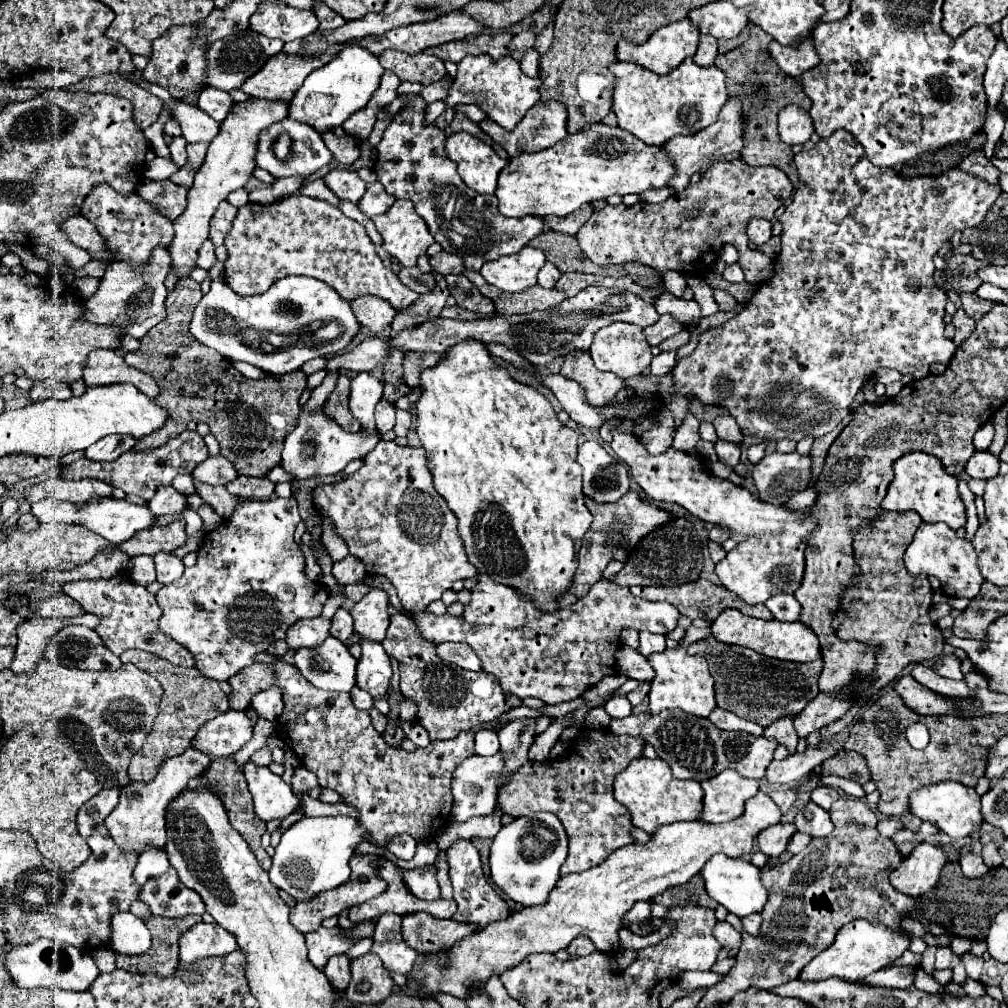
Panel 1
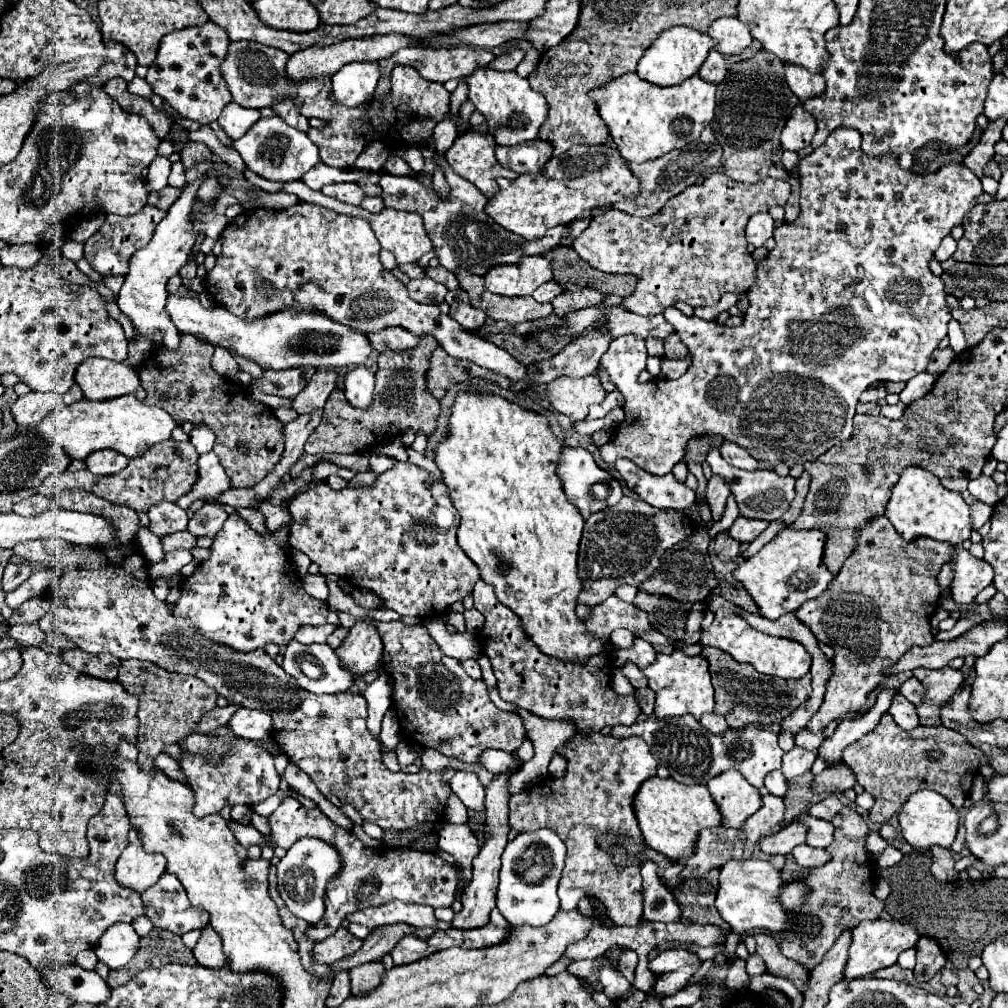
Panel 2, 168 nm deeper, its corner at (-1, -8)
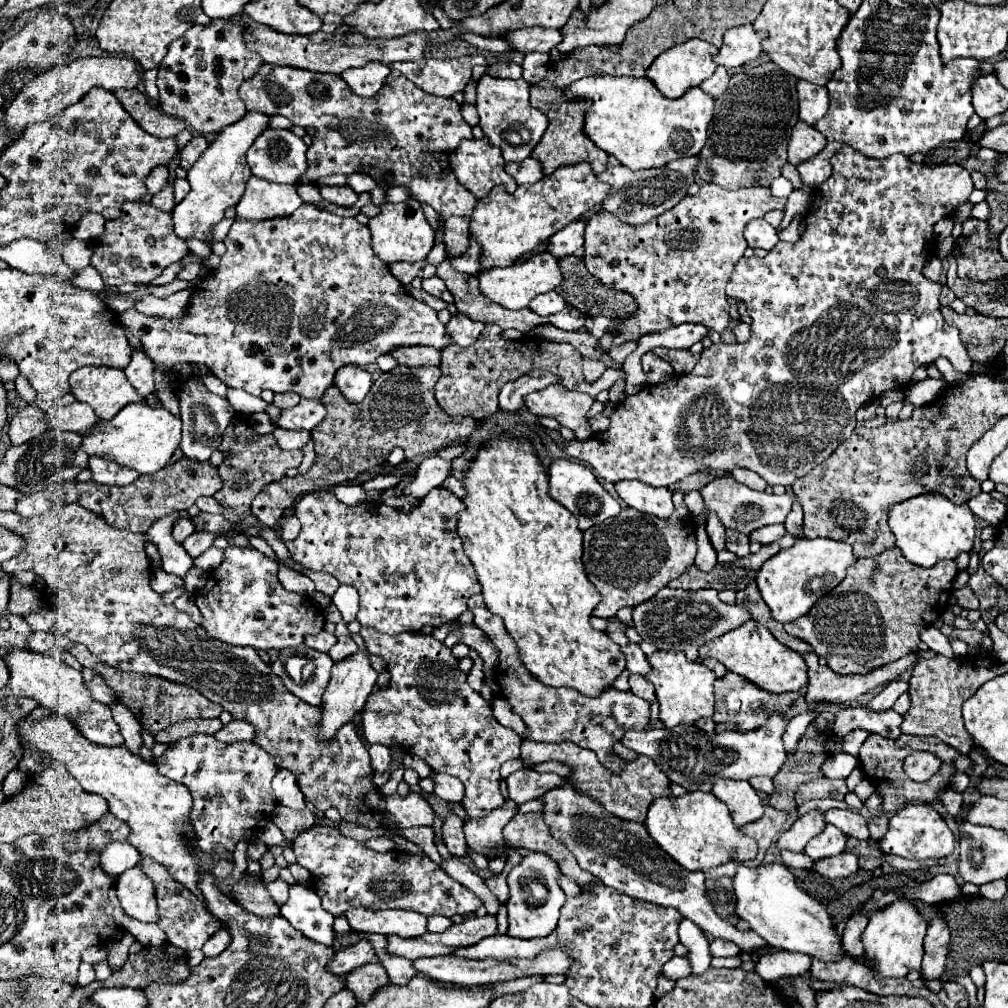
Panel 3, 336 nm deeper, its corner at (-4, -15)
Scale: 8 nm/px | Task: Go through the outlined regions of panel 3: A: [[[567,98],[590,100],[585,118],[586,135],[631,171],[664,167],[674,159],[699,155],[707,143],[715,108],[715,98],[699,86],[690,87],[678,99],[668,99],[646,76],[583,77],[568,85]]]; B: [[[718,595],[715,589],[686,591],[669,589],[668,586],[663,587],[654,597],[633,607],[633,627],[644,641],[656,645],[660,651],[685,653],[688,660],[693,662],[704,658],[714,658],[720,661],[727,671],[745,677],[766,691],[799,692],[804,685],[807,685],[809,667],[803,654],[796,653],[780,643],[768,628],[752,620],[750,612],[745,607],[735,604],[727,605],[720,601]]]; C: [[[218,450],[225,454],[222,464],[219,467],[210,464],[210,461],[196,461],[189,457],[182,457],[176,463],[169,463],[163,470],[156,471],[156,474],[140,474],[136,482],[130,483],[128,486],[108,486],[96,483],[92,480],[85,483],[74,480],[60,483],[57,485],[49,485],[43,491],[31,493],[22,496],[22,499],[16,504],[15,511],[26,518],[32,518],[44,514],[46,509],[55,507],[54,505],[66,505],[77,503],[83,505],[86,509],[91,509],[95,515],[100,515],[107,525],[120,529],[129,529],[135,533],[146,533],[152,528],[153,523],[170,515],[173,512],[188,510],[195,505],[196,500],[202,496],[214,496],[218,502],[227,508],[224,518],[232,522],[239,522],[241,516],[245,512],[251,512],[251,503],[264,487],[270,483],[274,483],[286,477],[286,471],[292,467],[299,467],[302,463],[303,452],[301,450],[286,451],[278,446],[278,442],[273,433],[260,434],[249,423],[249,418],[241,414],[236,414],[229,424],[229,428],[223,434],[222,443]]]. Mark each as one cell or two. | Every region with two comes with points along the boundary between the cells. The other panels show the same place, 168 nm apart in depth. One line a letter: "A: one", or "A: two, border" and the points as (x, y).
A: one
B: two, border (750, 619), (707, 640), (698, 649), (699, 658)
C: two, border (217, 467), (216, 470), (221, 486), (212, 495)

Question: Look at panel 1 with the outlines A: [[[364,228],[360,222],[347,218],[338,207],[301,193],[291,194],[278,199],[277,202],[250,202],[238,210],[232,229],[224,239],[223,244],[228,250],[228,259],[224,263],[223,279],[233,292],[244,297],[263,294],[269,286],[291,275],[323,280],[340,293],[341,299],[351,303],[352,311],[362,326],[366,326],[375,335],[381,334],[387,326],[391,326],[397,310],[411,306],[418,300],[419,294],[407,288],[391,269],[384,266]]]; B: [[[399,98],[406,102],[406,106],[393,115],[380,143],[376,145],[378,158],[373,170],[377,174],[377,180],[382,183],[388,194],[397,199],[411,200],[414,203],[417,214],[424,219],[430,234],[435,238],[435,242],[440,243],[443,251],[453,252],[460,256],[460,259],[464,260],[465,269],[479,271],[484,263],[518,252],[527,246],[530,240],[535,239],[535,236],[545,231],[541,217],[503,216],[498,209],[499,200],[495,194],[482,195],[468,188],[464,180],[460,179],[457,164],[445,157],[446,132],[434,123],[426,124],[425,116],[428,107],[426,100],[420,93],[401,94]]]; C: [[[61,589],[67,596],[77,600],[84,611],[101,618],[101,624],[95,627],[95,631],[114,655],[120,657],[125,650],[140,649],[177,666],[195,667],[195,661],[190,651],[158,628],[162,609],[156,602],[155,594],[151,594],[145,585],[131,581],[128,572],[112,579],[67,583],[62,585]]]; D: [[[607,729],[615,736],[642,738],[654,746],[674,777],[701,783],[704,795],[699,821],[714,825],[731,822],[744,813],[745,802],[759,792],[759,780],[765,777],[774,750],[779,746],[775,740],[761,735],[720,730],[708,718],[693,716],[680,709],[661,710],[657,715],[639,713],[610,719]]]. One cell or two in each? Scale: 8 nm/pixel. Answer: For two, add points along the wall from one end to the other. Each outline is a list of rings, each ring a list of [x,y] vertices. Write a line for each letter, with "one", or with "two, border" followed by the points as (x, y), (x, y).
A: two, border (350, 302), (362, 294), (377, 295), (385, 299), (396, 310)
B: one
C: one
D: two, border (758, 780), (745, 777), (734, 769), (727, 768), (700, 782)

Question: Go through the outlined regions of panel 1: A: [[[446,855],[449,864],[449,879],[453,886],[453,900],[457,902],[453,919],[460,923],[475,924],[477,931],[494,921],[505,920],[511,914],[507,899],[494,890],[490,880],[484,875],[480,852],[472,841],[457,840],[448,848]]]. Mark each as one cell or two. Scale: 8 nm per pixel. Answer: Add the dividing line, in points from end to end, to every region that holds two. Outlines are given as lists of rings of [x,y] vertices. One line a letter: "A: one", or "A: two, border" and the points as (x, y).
A: one

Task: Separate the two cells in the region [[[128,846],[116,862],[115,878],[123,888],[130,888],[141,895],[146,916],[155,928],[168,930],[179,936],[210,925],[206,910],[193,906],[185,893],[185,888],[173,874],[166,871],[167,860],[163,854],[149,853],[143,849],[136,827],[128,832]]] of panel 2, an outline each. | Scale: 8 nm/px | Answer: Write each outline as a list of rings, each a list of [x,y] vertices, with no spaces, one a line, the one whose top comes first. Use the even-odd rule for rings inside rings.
[[[136,827],[128,832],[128,846],[116,862],[115,878],[123,888],[142,895],[158,882],[166,872],[167,860],[163,854],[149,853],[143,849]]]
[[[167,871],[142,893],[141,900],[146,916],[155,928],[181,936],[210,925],[209,913],[193,906],[181,882]]]

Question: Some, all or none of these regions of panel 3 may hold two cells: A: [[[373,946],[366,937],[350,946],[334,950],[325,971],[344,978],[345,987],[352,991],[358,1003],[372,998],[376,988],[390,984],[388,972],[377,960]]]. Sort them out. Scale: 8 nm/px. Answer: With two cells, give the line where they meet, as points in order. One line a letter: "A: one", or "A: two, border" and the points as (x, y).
A: two, border (377, 961), (362, 964), (343, 977)

